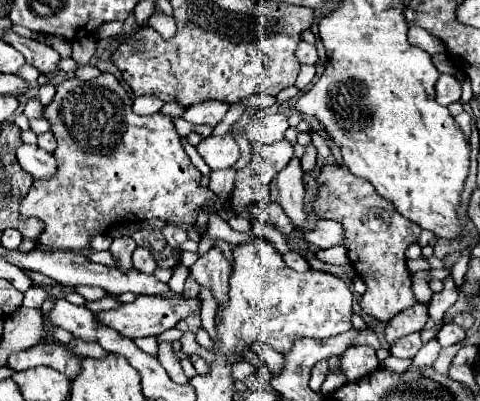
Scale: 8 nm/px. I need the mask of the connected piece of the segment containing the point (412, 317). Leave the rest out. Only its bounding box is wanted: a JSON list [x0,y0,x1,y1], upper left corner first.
[385,303,429,345]

